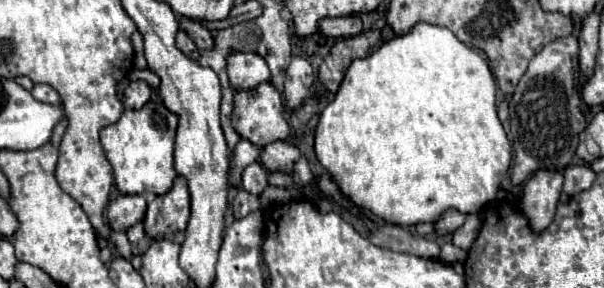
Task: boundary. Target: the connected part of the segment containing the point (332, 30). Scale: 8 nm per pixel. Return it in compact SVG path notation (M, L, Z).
M327 17L319 21L319 33L327 37L353 37L359 35L359 17Z

